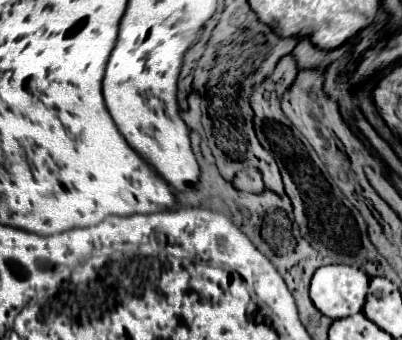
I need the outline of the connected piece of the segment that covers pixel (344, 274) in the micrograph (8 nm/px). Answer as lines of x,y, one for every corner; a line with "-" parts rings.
340,264
320,266
312,276
310,300
324,316
338,320
364,314
362,306
366,290
368,276
362,270

